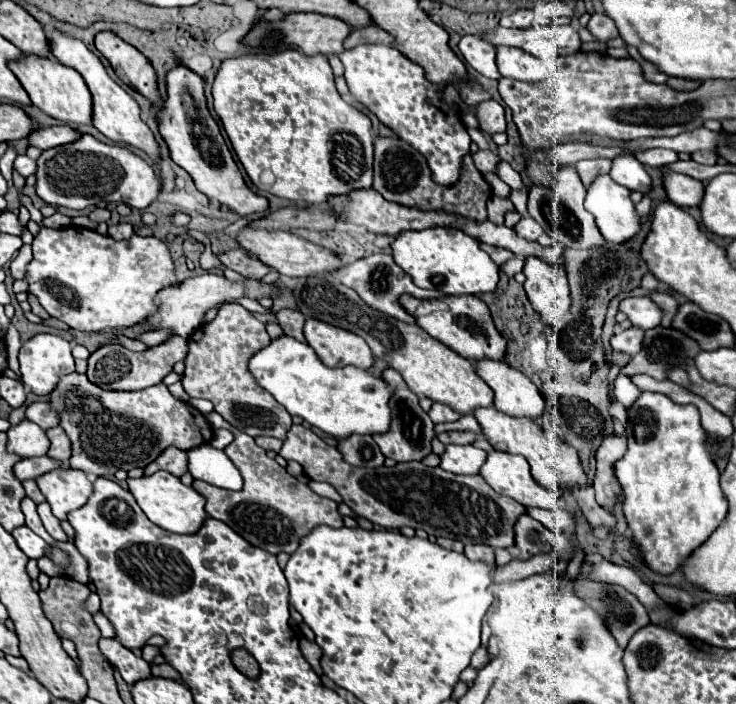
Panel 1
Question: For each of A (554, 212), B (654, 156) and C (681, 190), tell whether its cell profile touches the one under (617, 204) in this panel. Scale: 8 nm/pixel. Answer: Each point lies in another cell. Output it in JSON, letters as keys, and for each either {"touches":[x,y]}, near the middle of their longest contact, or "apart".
{"A":{"touches":[591,214]},"B":"apart","C":"apart"}

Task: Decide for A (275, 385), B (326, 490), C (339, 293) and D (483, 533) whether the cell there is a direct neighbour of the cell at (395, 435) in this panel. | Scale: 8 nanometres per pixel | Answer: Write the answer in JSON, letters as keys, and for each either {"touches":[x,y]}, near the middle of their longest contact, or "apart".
{"A":{"touches":[388,405]},"B":"apart","C":{"touches":[405,382]},"D":{"touches":[408,460]}}

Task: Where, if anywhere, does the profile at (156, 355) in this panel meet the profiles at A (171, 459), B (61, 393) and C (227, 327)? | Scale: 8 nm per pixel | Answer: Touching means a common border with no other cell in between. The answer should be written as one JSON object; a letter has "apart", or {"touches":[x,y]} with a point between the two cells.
{"A":"apart","B":{"touches":[119,389]},"C":{"touches":[186,350]}}

